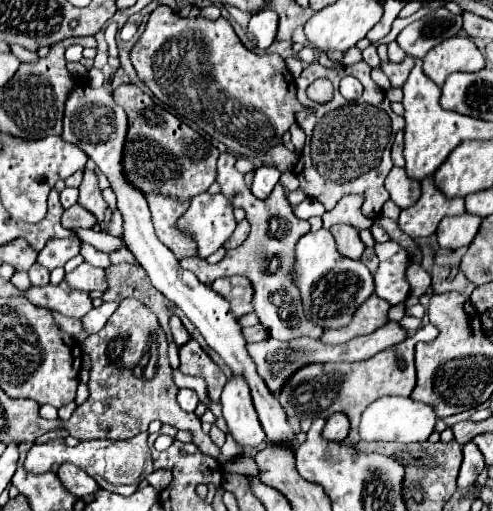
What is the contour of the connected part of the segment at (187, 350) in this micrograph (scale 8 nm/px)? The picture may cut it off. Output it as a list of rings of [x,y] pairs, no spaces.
[[[190,339],[184,345],[182,359],[180,359],[180,371],[186,375],[202,377],[206,381],[206,387],[208,387],[208,399],[214,403],[220,401],[220,393],[226,385],[226,377],[220,371],[220,367],[202,351],[198,341]]]

